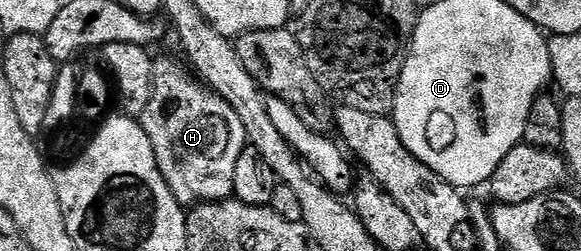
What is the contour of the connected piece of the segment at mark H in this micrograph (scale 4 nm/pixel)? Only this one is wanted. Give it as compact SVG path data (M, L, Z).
M160 56L155 60L152 99L140 120L148 139L152 139L160 175L164 175L172 195L182 206L225 201L234 192L236 159L248 145L244 123L240 123L240 115L223 97L197 80L179 61Z

